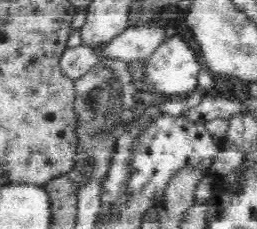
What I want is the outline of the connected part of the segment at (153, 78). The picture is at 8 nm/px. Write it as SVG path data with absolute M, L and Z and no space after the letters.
M175 34L169 36L166 40L159 45L147 58L145 64L145 90L149 92L158 92L165 94L165 96L175 96L175 94L189 94L198 87L197 78L201 72L202 63L199 60L199 55L191 50L191 45L183 36Z

